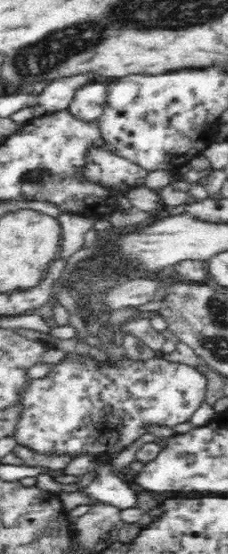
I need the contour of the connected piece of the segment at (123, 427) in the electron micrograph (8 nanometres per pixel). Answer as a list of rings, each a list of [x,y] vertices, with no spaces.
[[[66,353],[65,359],[59,361],[59,363],[52,365],[53,373],[45,379],[32,379],[31,385],[25,389],[23,393],[23,399],[21,399],[21,405],[24,406],[23,416],[20,418],[19,426],[17,427],[16,441],[27,449],[37,451],[39,453],[69,453],[73,454],[73,457],[79,455],[94,455],[98,459],[107,459],[112,456],[115,451],[121,451],[125,449],[129,443],[133,443],[135,439],[139,439],[144,433],[148,433],[146,427],[148,425],[159,425],[167,427],[175,427],[178,424],[189,422],[193,413],[206,403],[207,399],[207,378],[201,372],[197,371],[197,368],[193,368],[182,363],[169,363],[161,358],[147,359],[143,361],[133,361],[125,356],[121,361],[112,362],[112,364],[103,363],[99,364],[89,356],[76,355]]]

